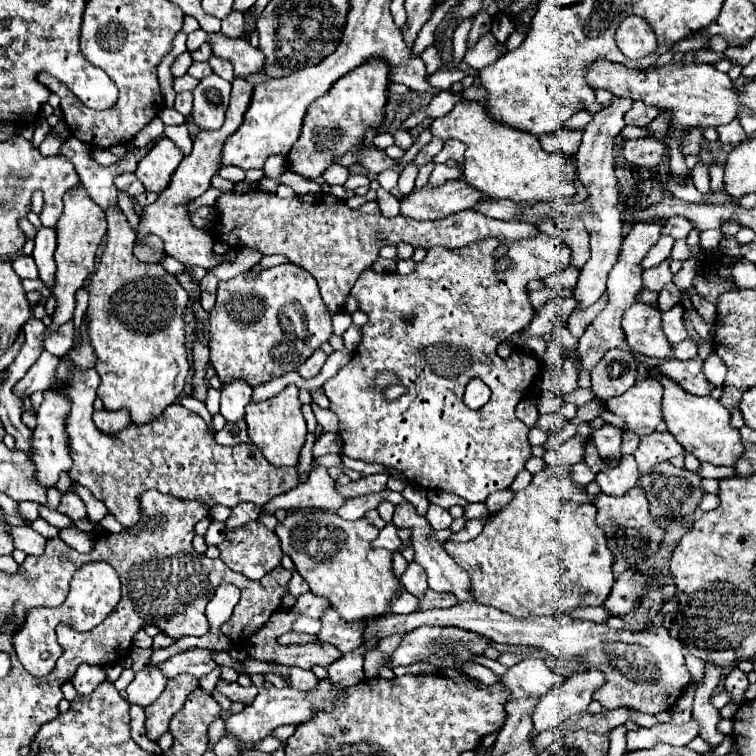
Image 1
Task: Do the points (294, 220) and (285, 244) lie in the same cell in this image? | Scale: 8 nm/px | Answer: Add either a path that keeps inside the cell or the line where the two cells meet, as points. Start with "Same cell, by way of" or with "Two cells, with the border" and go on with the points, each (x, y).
Same cell, by way of (296, 230), (286, 245)

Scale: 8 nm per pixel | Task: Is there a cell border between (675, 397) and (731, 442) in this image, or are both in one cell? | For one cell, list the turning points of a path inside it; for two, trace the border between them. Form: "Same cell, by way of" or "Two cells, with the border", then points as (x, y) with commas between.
Same cell, by way of (700, 423)

